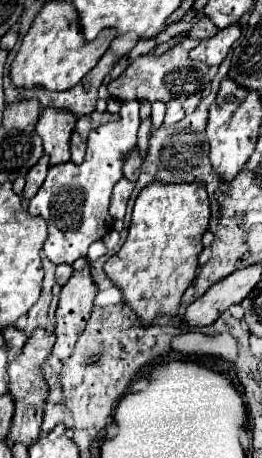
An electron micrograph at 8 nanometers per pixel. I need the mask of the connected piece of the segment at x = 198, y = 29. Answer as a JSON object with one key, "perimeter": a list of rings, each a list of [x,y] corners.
{"perimeter":[[[200,18],[192,28],[190,28],[190,32],[188,32],[188,36],[190,38],[198,38],[198,40],[204,40],[204,38],[210,38],[210,36],[214,36],[218,32],[218,28],[210,22],[210,20],[206,20],[206,18]]]}

